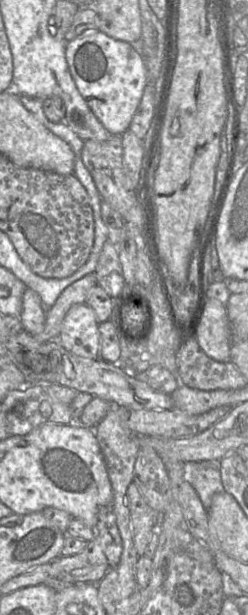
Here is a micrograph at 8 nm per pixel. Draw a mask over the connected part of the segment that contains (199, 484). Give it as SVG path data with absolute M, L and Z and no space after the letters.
M208 460L184 463L184 480L195 488L206 510L209 510L214 494L224 491L219 462Z

